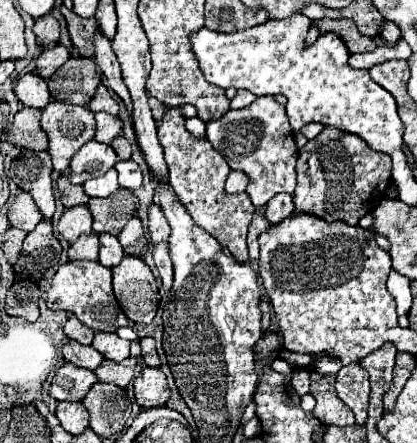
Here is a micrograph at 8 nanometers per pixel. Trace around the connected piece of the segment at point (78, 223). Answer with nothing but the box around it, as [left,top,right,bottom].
[57,206,91,244]

